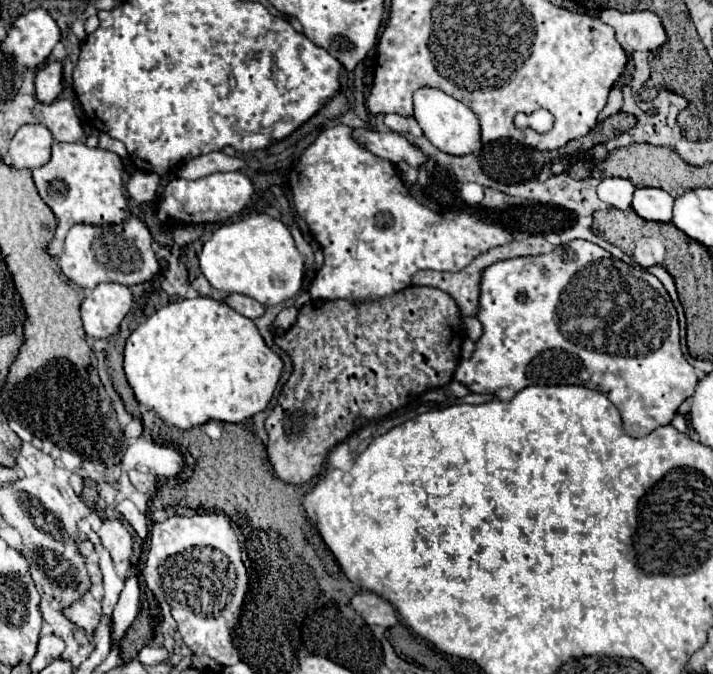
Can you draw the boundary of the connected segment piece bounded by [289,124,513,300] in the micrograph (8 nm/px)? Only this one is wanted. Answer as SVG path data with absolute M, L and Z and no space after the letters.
M337 124L333 128L323 130L317 140L305 148L301 158L298 158L290 170L289 184L292 204L297 214L309 224L311 234L321 244L325 254L325 266L317 272L309 288L309 294L315 300L377 300L383 296L391 296L407 288L411 284L413 274L419 270L459 272L477 254L513 240L513 234L509 234L501 226L483 222L483 218L475 210L437 214L427 206L421 206L407 192L407 188L403 188L401 178L397 176L391 162L363 148L353 138L353 128L345 124Z

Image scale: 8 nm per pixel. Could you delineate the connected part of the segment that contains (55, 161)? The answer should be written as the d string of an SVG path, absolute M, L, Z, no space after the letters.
M55 142L53 156L47 164L33 170L35 186L59 220L55 240L49 246L49 254L59 258L63 252L63 240L73 224L119 224L129 218L127 200L123 194L121 158L103 148L89 148L83 142Z

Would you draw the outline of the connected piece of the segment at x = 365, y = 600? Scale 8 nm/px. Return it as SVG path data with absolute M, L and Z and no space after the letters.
M359 592L353 596L351 606L357 614L363 616L367 624L377 624L381 628L393 628L397 624L395 608L387 600L379 598L377 594Z

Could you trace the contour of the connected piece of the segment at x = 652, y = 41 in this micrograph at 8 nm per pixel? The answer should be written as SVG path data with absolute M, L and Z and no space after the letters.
M607 8L599 14L599 20L617 32L617 40L627 56L635 50L655 50L665 42L665 30L653 12L625 14Z

